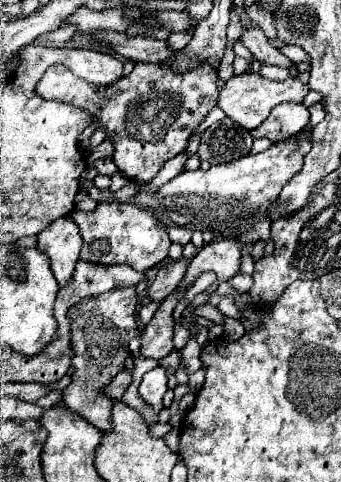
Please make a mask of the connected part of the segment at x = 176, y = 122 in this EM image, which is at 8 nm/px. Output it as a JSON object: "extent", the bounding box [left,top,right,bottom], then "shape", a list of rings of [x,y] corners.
{"extent":[37,62,217,184],"shape":[[[137,62],[129,76],[123,76],[119,82],[109,84],[109,86],[97,86],[97,84],[89,84],[89,82],[73,76],[73,72],[69,72],[65,66],[51,66],[45,72],[45,76],[41,78],[41,82],[37,84],[37,94],[45,100],[73,104],[73,106],[83,108],[89,114],[93,114],[101,122],[107,138],[113,142],[115,152],[111,158],[117,164],[119,172],[123,172],[125,178],[131,182],[147,184],[155,178],[155,174],[163,168],[163,164],[167,160],[185,152],[191,134],[205,120],[205,116],[217,102],[215,80],[217,80],[217,72],[213,68],[209,68],[209,64],[197,66],[195,70],[185,72],[185,74],[175,74],[171,68],[167,68],[163,64]]]}

